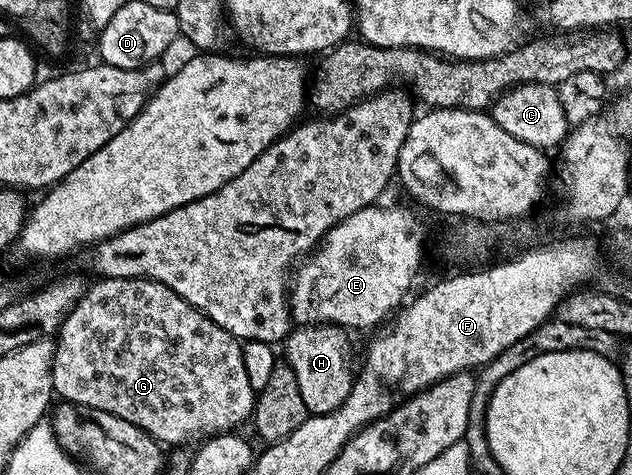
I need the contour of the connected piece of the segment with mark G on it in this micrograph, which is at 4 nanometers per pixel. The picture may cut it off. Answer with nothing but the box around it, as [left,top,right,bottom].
[51,278,257,446]

